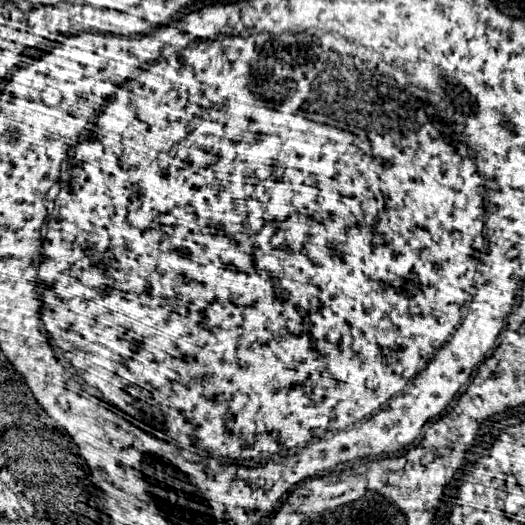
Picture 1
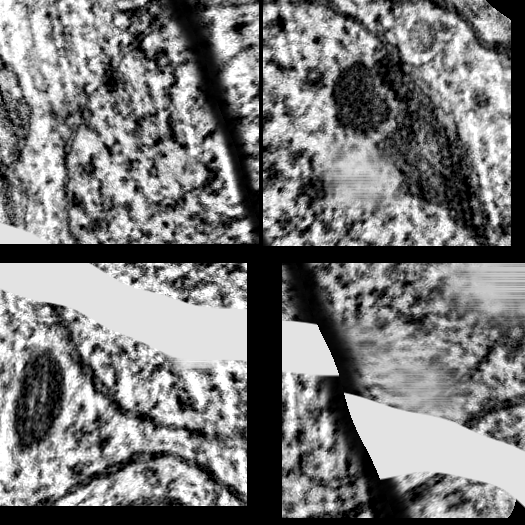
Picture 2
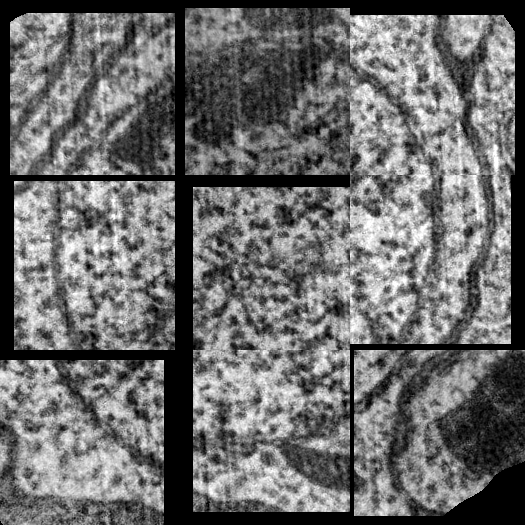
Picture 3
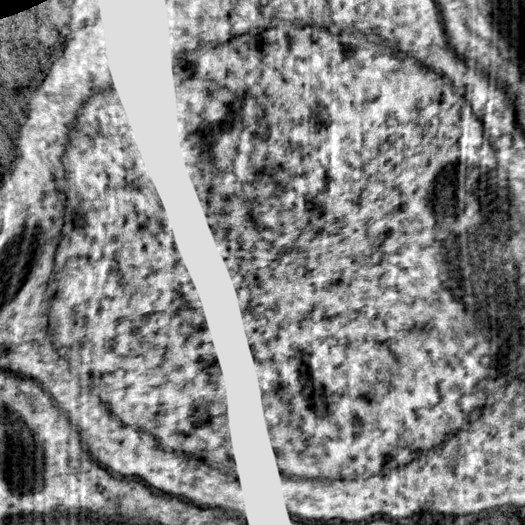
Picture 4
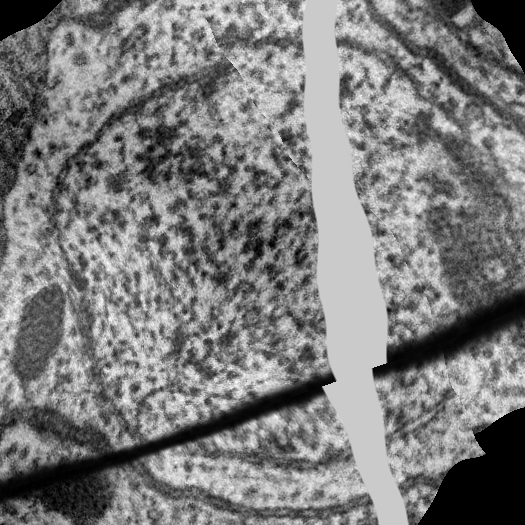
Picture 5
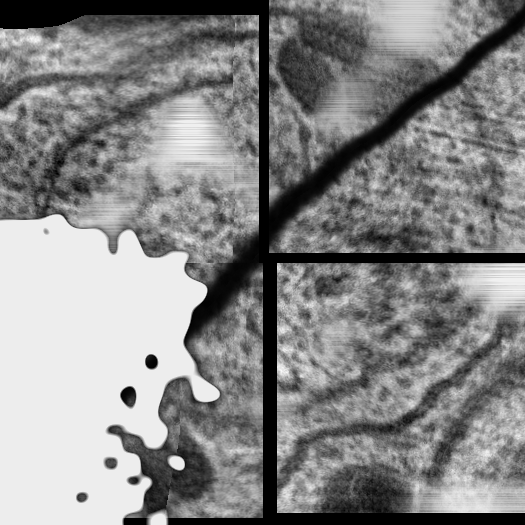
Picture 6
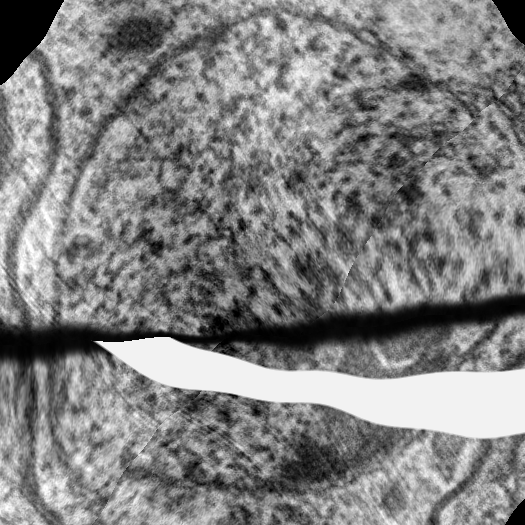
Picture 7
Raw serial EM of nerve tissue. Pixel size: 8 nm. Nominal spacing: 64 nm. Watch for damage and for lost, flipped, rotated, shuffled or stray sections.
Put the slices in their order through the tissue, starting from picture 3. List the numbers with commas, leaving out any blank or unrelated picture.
3, 5, 1, 4, 6, 2, 7

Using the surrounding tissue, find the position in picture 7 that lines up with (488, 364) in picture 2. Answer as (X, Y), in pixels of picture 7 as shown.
(140, 478)

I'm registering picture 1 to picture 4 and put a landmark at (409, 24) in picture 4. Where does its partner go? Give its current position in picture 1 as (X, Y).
(97, 64)

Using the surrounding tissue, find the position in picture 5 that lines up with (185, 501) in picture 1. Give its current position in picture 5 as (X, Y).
(38, 345)

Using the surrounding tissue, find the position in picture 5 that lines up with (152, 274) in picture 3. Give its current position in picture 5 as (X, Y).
(257, 168)

